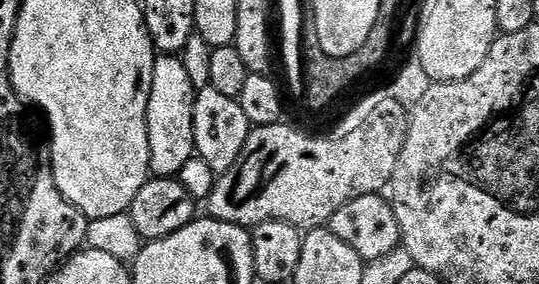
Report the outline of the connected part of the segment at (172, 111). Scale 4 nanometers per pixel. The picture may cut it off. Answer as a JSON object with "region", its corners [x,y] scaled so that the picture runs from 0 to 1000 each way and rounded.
{"region":[[[317,187],[289,204],[284,243],[284,299],[273,387],[273,451],[280,511],[280,599],[295,623],[325,623],[362,546],[358,482],[358,370],[365,292],[354,282],[343,225]]]}

